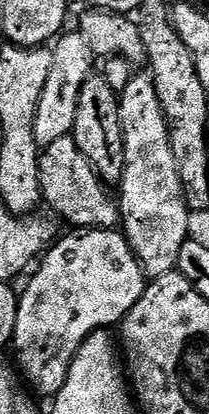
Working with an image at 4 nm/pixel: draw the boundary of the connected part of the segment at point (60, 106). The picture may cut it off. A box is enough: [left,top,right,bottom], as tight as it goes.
[33,33,97,149]

